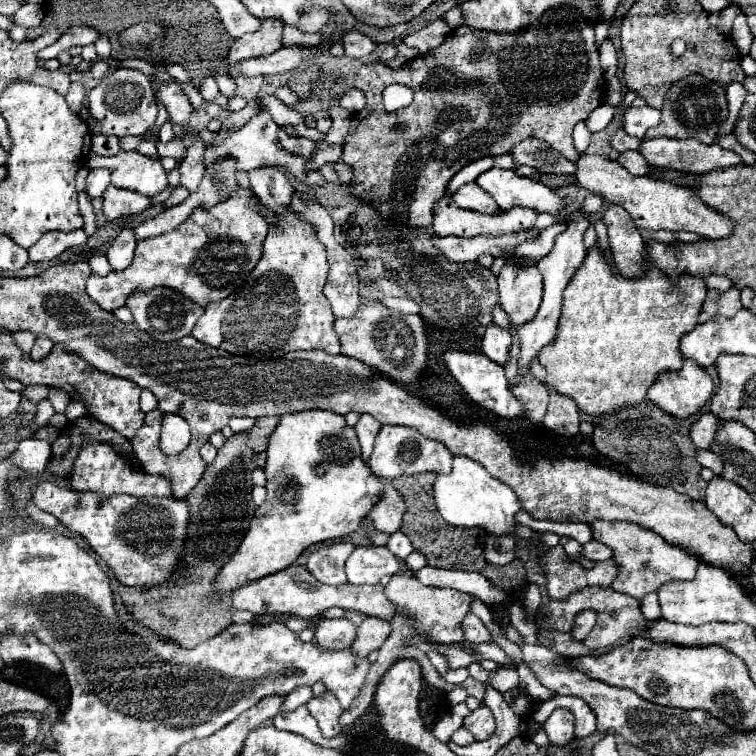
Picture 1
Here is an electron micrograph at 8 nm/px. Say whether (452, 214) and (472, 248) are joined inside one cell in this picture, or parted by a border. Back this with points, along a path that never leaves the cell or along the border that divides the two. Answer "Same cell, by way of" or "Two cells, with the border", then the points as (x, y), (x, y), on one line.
Two cells, with the border (435, 236), (463, 238), (474, 238), (477, 236), (497, 237), (512, 234), (513, 232), (524, 232), (533, 228)

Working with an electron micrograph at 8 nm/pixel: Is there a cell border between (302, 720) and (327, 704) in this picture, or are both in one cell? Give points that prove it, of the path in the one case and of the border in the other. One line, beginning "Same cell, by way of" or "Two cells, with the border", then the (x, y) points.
Two cells, with the border (306, 706), (308, 711), (314, 716), (314, 719), (316, 719), (324, 737), (336, 738), (343, 730)

